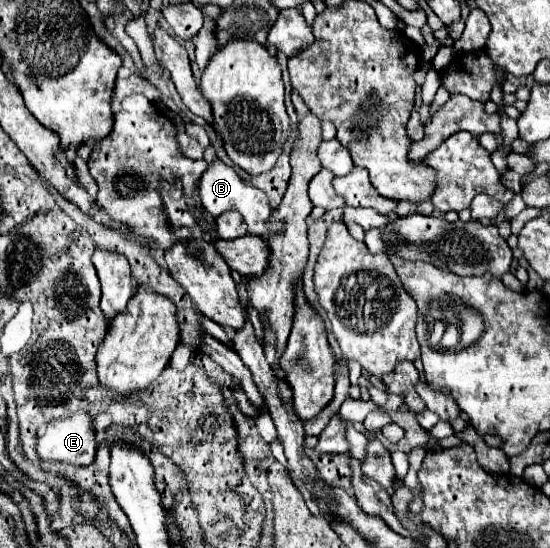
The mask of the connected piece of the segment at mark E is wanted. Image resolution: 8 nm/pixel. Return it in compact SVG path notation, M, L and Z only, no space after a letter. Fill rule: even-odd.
M78 411L66 421L48 425L38 441L38 457L50 463L88 467L96 457L96 439L90 417Z

